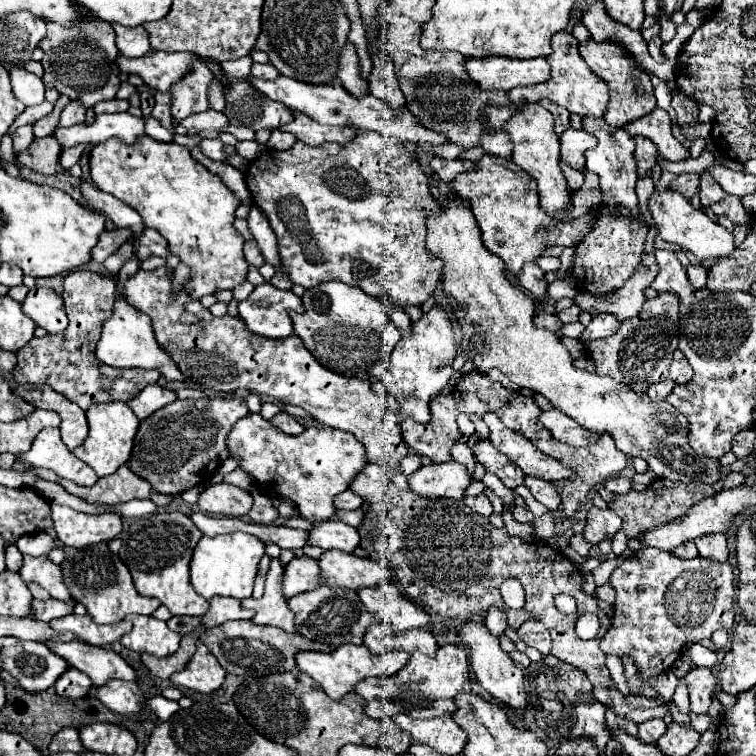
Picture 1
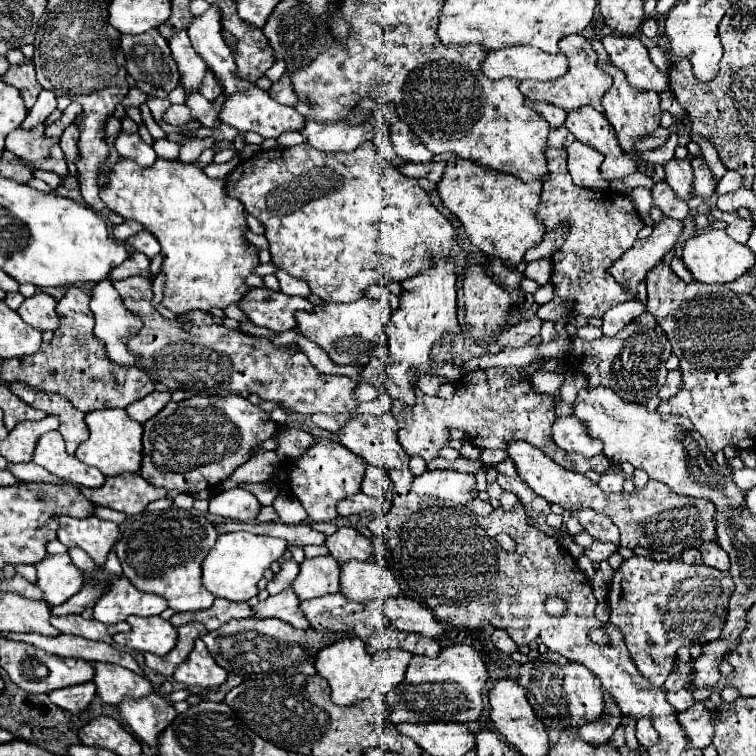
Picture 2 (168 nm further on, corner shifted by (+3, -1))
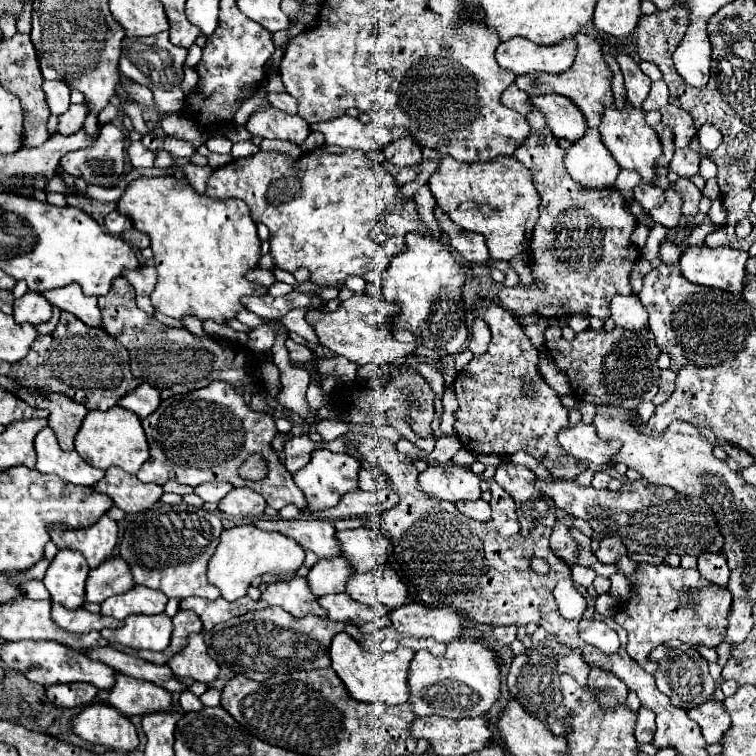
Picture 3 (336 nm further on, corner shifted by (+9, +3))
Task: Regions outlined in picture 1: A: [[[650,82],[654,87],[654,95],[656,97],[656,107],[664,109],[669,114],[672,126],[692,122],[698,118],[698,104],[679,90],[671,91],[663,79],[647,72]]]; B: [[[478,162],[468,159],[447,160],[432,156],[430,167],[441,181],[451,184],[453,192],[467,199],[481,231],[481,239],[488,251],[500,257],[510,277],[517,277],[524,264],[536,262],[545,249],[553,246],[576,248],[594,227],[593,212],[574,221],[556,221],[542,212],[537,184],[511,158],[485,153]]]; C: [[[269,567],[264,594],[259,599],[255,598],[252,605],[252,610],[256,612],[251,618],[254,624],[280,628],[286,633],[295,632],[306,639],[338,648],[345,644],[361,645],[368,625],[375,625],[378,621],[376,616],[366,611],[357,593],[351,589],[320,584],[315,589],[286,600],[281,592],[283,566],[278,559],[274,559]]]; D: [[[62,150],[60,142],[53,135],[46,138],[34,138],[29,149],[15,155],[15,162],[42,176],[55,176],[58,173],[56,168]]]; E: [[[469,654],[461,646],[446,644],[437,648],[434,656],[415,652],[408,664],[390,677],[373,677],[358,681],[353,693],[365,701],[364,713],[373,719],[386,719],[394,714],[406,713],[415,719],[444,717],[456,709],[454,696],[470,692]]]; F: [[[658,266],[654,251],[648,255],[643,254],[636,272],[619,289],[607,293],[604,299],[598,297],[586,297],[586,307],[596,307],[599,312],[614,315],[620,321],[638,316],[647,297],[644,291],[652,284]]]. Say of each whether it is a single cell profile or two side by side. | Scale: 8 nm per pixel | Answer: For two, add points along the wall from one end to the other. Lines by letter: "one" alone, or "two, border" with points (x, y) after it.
A: two, border (672, 91), (670, 103), (675, 112), (677, 122)
B: two, border (475, 163), (471, 169), (460, 172), (450, 183)
C: two, border (287, 600), (287, 607), (292, 614), (295, 631)
D: one
E: one
F: one

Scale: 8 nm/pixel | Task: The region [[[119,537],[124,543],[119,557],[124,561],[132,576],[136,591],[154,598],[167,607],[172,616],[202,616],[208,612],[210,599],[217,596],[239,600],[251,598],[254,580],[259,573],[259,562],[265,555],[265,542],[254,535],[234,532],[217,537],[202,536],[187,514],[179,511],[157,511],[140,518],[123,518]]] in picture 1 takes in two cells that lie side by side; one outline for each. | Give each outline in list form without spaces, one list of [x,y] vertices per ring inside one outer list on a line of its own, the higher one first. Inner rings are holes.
[[[157,511],[140,518],[123,518],[119,537],[124,542],[119,557],[130,571],[140,595],[159,601],[172,616],[194,617],[208,612],[209,601],[198,595],[190,583],[189,563],[195,545],[203,536],[187,514],[179,511]]]
[[[234,532],[230,534],[218,535],[217,537],[201,537],[192,554],[189,563],[190,583],[196,593],[202,598],[210,599],[217,596],[233,597],[239,600],[242,598],[251,598],[254,580],[259,573],[259,562],[265,555],[265,542],[260,541],[254,535]]]

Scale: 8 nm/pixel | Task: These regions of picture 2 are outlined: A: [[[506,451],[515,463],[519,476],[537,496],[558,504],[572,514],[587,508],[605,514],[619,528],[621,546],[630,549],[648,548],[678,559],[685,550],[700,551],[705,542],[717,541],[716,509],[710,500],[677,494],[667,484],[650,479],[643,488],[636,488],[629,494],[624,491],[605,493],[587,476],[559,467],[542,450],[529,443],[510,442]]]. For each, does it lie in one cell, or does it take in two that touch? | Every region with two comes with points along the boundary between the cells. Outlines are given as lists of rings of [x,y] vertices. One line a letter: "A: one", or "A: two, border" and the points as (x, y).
A: one

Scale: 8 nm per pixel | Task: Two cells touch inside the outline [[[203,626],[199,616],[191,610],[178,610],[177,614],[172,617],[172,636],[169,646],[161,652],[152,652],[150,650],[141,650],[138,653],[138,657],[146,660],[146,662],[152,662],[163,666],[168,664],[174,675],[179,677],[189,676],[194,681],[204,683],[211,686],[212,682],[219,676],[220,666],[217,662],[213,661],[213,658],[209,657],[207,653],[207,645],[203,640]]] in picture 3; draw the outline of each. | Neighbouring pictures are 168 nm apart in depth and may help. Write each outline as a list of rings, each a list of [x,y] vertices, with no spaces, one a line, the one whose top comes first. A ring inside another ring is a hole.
[[[178,610],[172,617],[172,636],[169,646],[161,652],[152,652],[150,650],[141,650],[138,657],[163,666],[168,664],[171,657],[183,650],[188,643],[188,636],[192,633],[202,633],[203,626],[199,616],[191,610]]]
[[[202,633],[189,634],[187,646],[171,657],[168,666],[174,675],[189,676],[208,686],[211,686],[220,674],[220,666],[207,653]]]

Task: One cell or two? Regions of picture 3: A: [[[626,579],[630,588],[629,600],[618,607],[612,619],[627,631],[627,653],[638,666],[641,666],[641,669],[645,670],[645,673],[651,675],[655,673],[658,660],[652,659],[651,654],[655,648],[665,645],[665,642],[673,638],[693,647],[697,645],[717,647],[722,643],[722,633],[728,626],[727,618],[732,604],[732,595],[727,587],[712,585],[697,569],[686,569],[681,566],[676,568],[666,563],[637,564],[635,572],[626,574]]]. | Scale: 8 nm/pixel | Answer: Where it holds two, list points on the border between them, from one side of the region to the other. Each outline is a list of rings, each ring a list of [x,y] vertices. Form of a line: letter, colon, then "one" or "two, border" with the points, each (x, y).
A: one

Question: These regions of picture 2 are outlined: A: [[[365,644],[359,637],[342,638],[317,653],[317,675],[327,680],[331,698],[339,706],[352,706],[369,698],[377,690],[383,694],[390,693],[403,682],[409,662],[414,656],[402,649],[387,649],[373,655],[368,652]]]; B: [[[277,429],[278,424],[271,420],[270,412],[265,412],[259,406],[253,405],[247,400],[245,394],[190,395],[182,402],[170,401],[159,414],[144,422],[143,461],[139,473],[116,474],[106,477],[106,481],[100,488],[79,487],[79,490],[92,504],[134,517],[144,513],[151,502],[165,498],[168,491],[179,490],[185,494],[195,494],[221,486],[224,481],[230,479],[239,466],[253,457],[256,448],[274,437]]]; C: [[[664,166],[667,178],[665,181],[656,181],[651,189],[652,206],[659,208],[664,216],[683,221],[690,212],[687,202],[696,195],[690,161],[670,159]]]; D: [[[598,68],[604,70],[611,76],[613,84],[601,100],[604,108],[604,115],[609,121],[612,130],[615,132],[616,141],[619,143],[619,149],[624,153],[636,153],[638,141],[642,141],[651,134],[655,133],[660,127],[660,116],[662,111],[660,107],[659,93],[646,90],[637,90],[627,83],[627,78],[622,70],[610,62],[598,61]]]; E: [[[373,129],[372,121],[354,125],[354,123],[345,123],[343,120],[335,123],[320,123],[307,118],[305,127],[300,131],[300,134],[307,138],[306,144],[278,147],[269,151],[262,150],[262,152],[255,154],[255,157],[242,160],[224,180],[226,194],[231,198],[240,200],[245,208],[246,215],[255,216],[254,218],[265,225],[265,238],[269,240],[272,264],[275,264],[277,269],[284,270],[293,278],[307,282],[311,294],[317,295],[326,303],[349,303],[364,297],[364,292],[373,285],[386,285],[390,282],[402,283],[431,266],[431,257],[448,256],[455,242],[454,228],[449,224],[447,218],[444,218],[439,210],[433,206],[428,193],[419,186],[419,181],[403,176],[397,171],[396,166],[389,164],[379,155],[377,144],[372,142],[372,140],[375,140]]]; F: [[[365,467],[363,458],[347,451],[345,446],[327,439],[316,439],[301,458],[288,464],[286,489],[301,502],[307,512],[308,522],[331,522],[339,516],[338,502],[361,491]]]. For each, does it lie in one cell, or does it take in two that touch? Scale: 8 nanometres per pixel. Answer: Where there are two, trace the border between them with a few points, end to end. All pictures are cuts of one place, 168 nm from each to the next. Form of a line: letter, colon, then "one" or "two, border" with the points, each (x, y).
A: one
B: two, border (137, 473), (153, 485), (163, 487), (167, 491)
C: two, border (666, 180), (672, 191), (686, 203)
D: one
E: two, border (371, 141), (364, 141), (353, 150), (346, 152), (324, 152), (307, 143)
F: one

